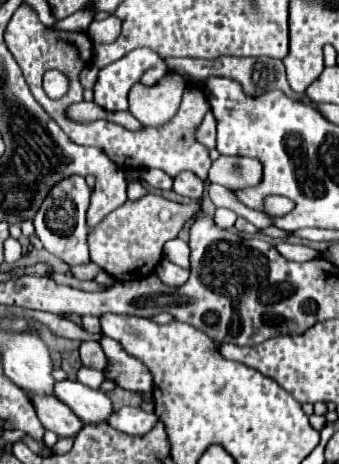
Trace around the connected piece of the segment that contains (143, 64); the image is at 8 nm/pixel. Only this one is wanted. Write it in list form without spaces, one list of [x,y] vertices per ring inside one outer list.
[[[138,48],[128,52],[124,58],[116,60],[114,64],[106,66],[100,70],[98,74],[98,82],[94,86],[94,102],[100,104],[106,110],[128,110],[128,90],[132,88],[132,84],[142,82],[146,86],[156,84],[158,78],[162,78],[168,72],[164,60],[154,52],[154,50],[146,50],[146,48]]]

